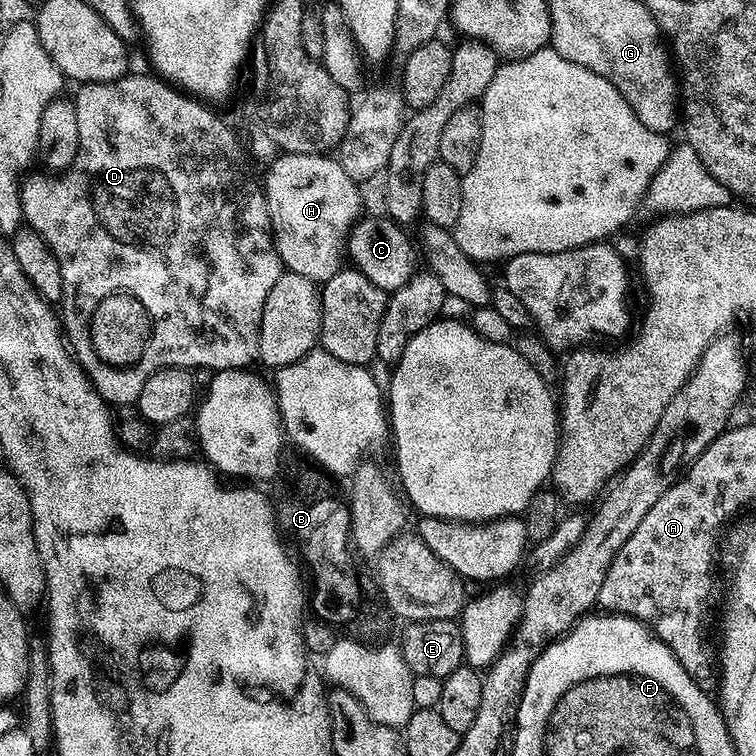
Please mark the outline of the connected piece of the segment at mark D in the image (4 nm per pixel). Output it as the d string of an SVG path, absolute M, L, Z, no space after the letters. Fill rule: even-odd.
M125 74L119 80L111 80L105 84L82 84L75 90L75 110L80 135L80 151L75 160L75 167L64 175L45 174L34 176L23 185L20 191L21 203L24 205L24 220L33 232L45 240L58 258L58 270L62 270L62 332L66 343L75 356L76 361L88 375L88 380L94 386L96 393L102 397L105 404L135 405L136 399L142 394L142 386L146 386L146 378L163 368L212 368L216 372L225 372L231 368L253 367L260 359L259 330L262 326L263 308L266 300L282 273L280 255L276 243L272 241L272 223L266 206L264 190L259 179L248 180L248 160L244 157L244 148L236 137L236 132L216 112L207 108L207 103L185 94L179 87L152 76L132 76ZM128 293L146 308L152 320L152 333L145 347L144 356L132 367L118 368L102 361L91 340L91 324L99 303L110 295Z

